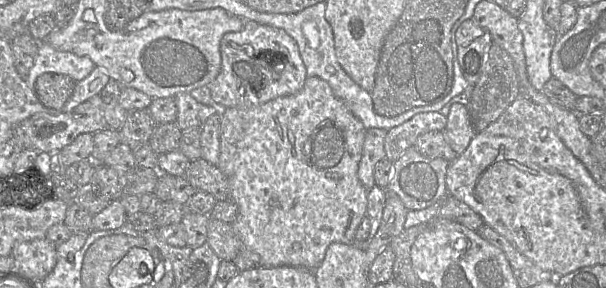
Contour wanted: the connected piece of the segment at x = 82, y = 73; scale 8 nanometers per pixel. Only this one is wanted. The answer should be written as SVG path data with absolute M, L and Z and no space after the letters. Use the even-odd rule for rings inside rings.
M46 41L38 42L37 57L26 78L26 83L32 90L37 77L43 73L64 74L78 82L85 79L96 67L88 57L57 51Z

